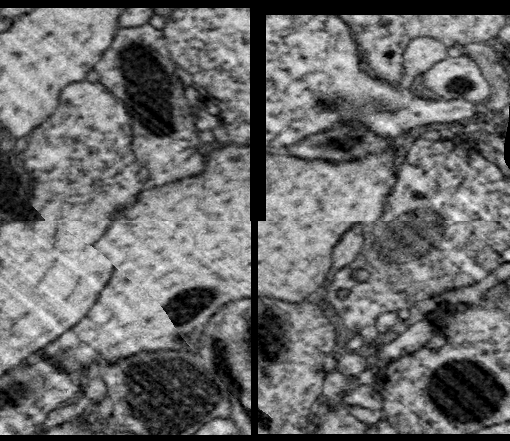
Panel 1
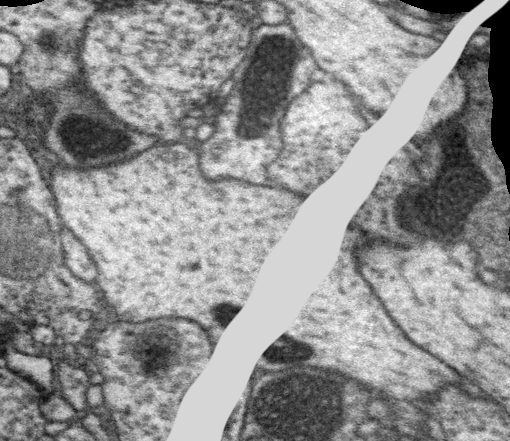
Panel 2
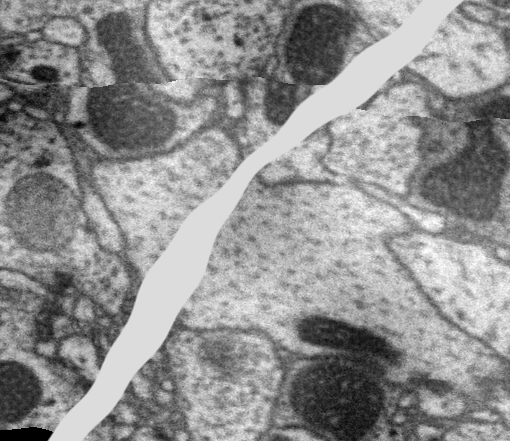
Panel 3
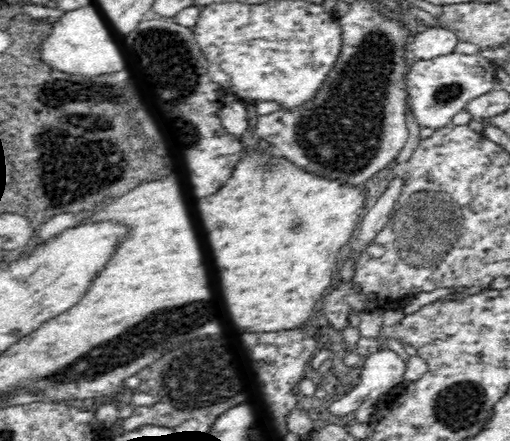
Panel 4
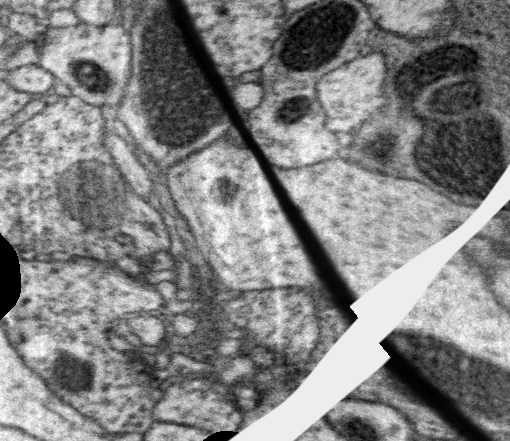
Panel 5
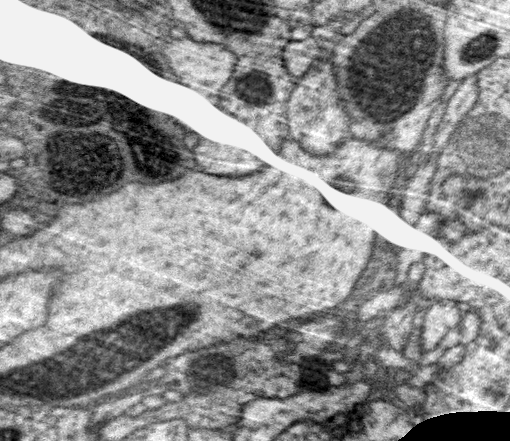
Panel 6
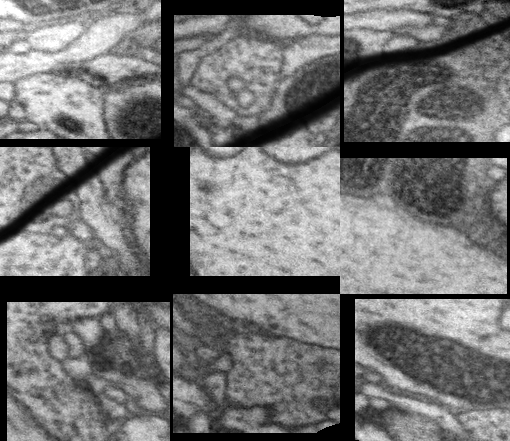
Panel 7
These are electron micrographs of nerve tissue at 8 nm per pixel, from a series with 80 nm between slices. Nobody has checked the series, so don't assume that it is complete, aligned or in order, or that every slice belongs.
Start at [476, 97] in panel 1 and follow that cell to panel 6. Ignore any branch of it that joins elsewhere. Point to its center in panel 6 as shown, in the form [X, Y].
[478, 30]

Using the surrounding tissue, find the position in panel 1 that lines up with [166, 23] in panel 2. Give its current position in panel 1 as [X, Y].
[272, 21]

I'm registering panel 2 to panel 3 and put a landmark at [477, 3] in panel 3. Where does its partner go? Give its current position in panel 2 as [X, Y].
[403, 14]

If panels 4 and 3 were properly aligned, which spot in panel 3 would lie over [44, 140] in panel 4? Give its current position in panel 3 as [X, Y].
[490, 163]

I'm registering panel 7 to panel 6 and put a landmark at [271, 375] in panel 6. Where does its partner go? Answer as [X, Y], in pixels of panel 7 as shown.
[259, 374]

